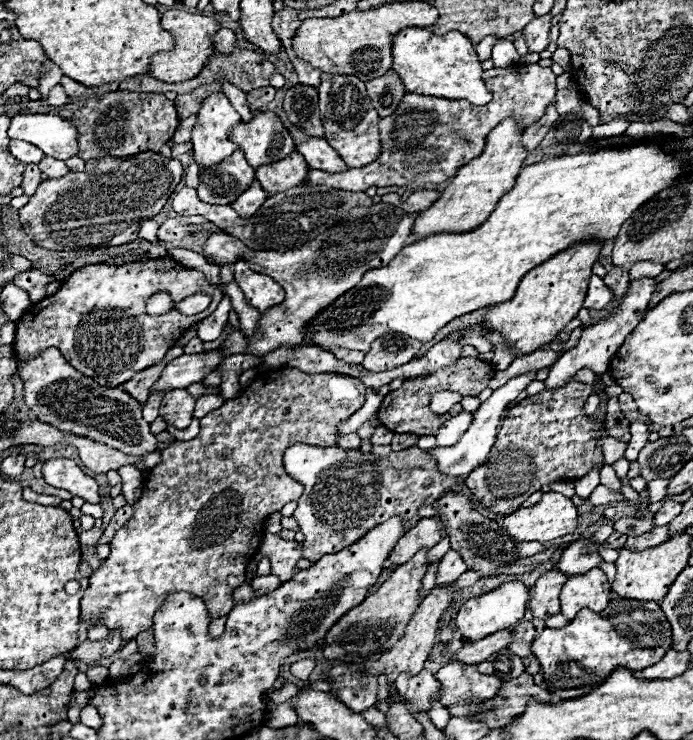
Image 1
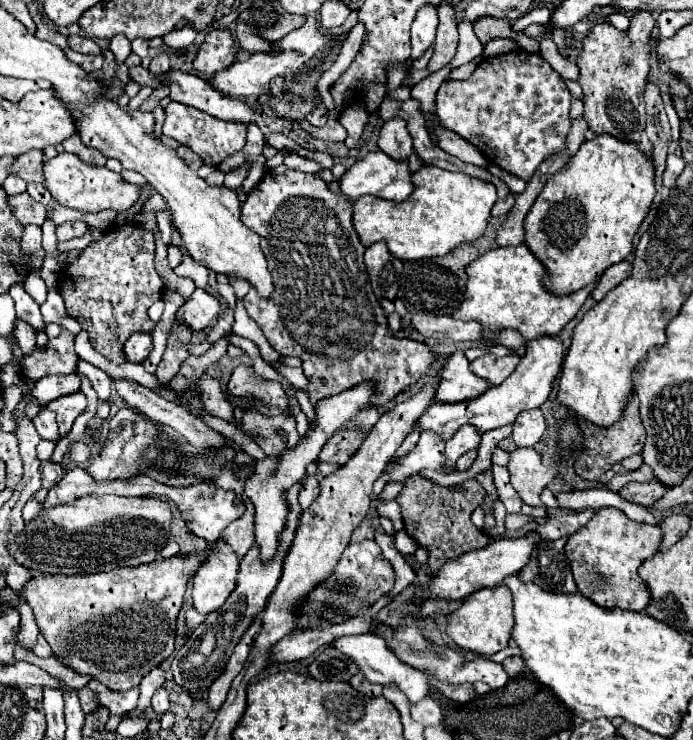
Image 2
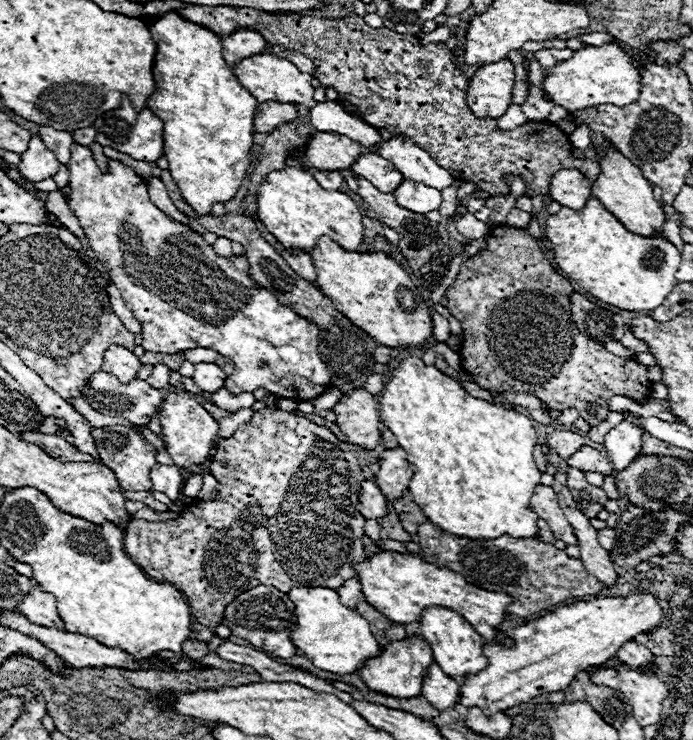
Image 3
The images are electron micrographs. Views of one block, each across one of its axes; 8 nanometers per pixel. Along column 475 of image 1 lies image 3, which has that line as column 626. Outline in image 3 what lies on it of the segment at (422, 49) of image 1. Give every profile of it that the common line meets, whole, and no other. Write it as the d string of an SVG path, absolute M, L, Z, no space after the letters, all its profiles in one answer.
M610 42L602 46L586 46L574 50L574 56L554 66L544 78L544 92L552 96L554 104L566 106L568 112L582 110L598 104L626 106L640 96L640 72L644 66L636 60L634 50L624 50L620 44Z

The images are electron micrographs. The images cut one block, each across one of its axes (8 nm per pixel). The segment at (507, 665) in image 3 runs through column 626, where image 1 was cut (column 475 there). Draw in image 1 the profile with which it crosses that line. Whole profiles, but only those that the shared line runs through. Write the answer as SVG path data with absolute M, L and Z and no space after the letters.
M512 580L512 582L504 582L502 586L486 592L486 594L480 594L476 598L470 598L458 612L456 616L456 624L458 624L458 630L462 632L464 640L466 642L478 642L498 630L508 630L512 628L518 620L524 618L524 610L528 606L528 598L530 598L530 588L524 586L522 582L518 580Z

